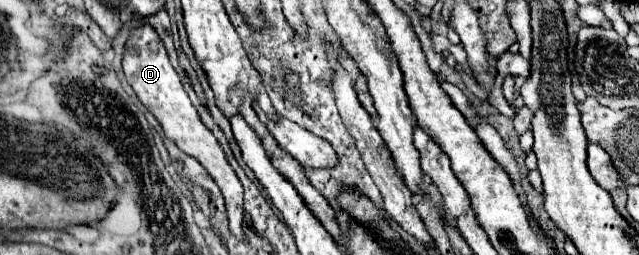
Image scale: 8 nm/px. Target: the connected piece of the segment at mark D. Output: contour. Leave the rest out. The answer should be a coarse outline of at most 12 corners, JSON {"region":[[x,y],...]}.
{"region":[[131,29],[123,73],[165,137],[195,157],[243,239],[243,187],[199,119],[163,41]]}

